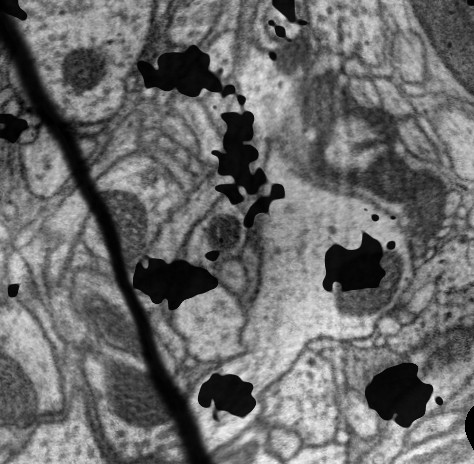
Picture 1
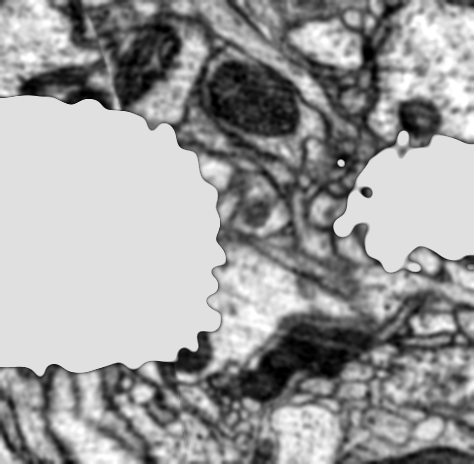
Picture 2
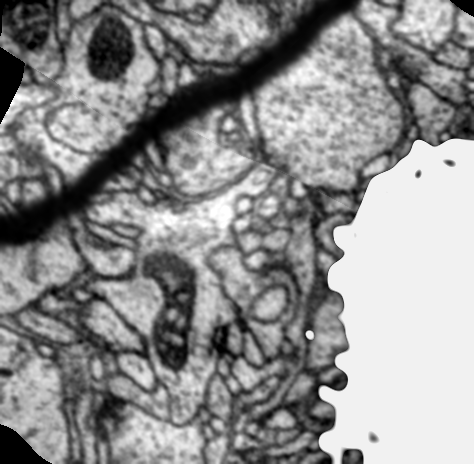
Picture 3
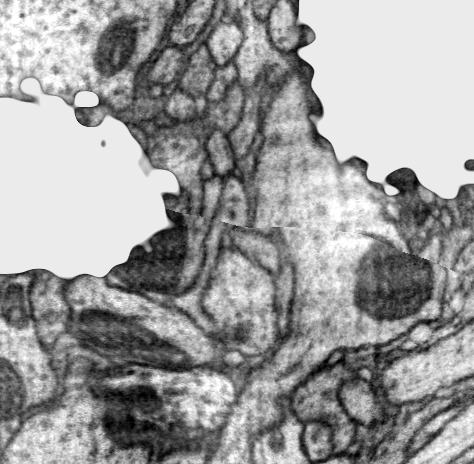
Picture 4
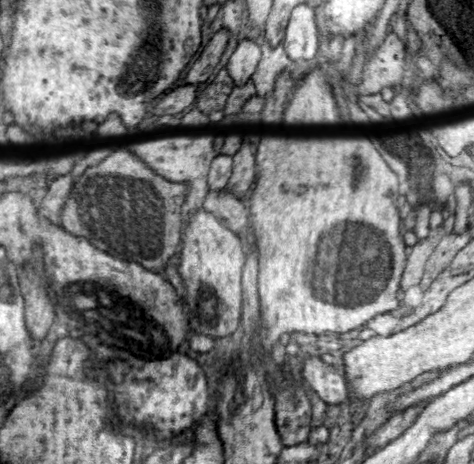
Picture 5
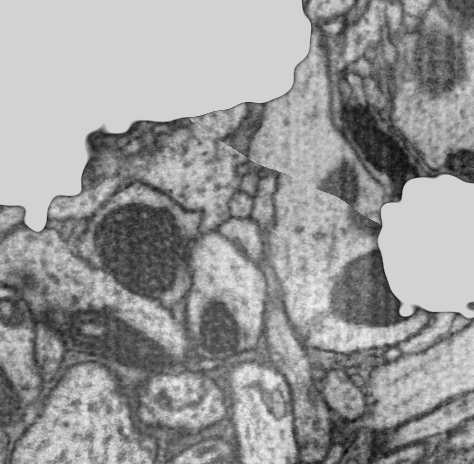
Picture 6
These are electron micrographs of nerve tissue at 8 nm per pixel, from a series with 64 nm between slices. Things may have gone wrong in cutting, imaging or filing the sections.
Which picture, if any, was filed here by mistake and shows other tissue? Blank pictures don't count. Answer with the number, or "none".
3

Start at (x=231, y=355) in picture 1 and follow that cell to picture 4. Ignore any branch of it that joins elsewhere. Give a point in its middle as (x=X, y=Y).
(x=242, y=299)

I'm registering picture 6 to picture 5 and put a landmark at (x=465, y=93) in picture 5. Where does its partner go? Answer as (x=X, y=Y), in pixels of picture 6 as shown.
(x=447, y=52)

